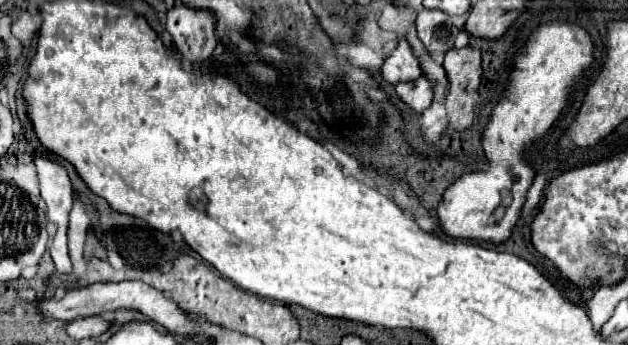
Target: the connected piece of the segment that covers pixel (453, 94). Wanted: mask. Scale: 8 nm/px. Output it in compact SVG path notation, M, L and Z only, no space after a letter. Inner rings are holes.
M470 46L448 50L442 66L450 82L446 98L448 122L454 130L462 132L472 124L474 110L480 102L478 86L482 82L482 66L478 50L470 50Z

